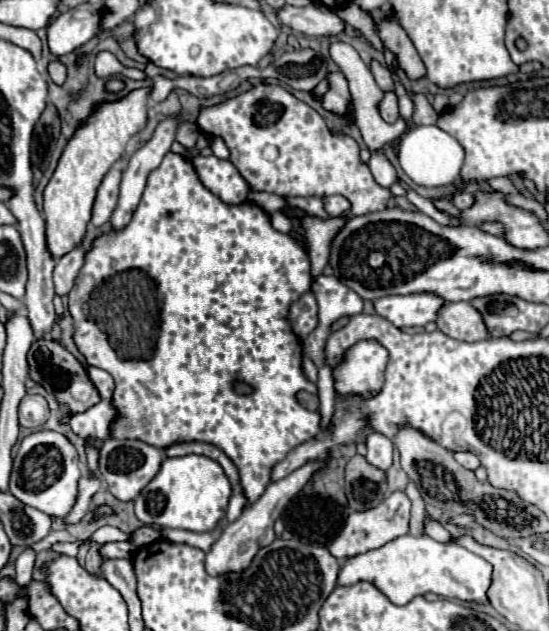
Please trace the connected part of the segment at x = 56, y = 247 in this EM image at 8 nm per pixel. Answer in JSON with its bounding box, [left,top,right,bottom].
[44,89,150,259]

